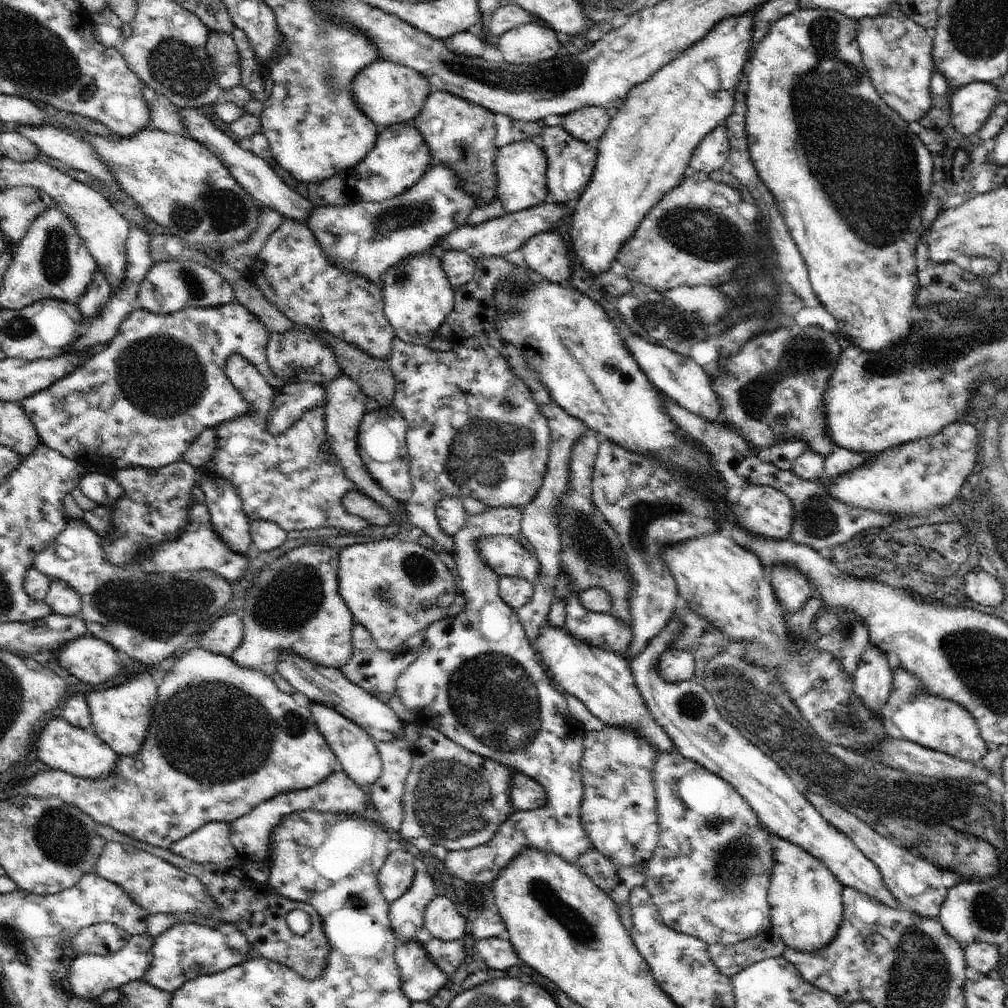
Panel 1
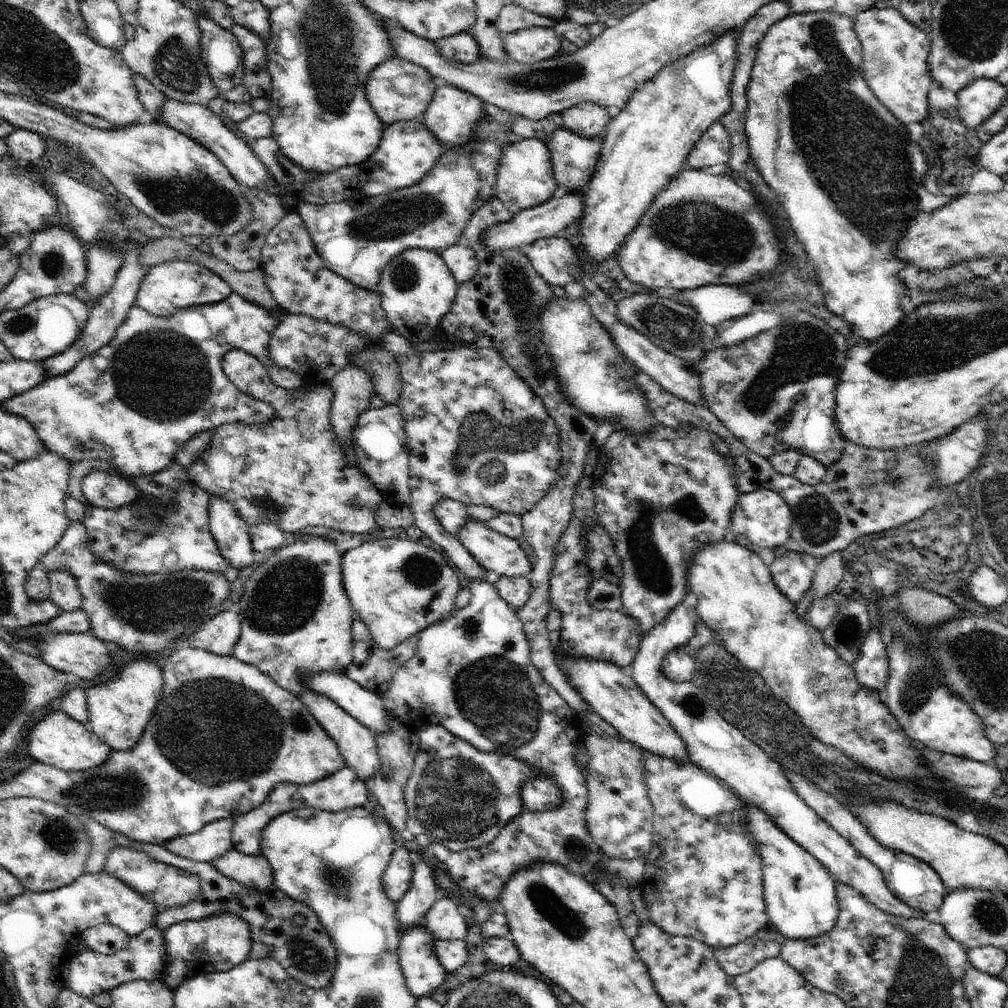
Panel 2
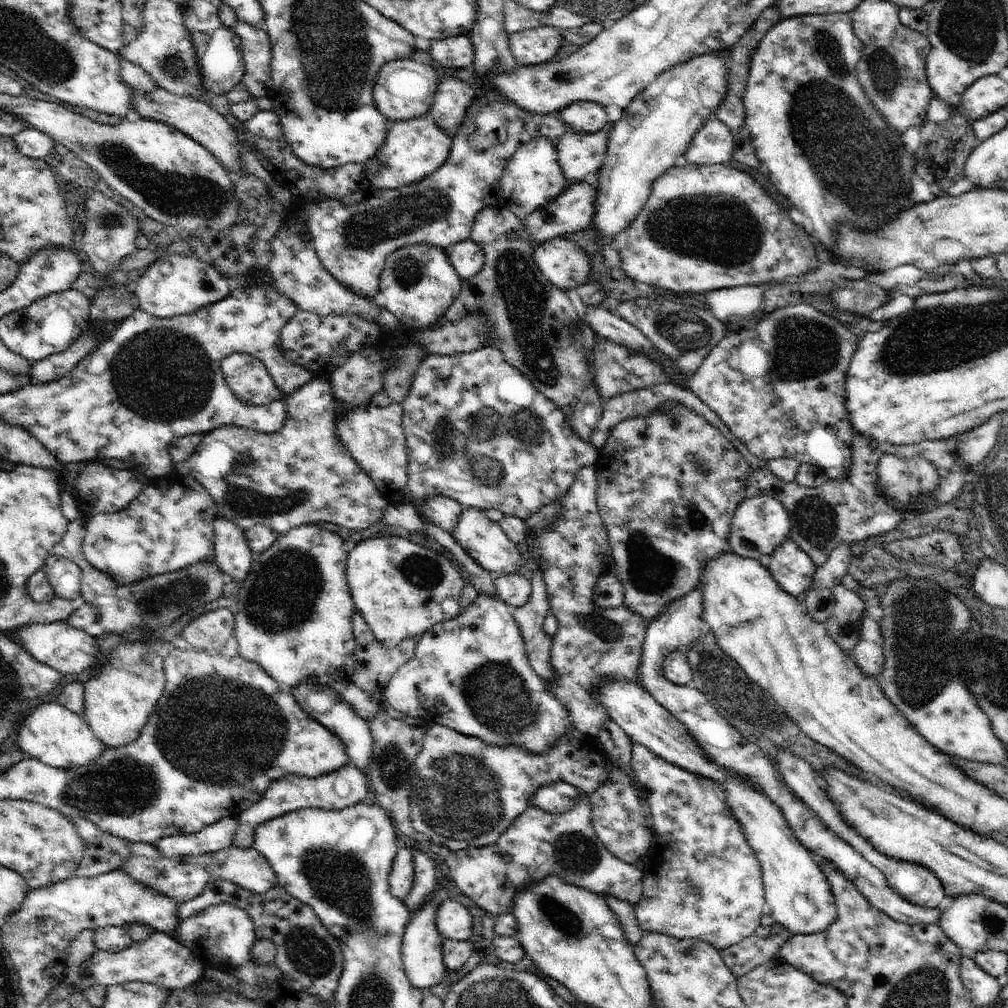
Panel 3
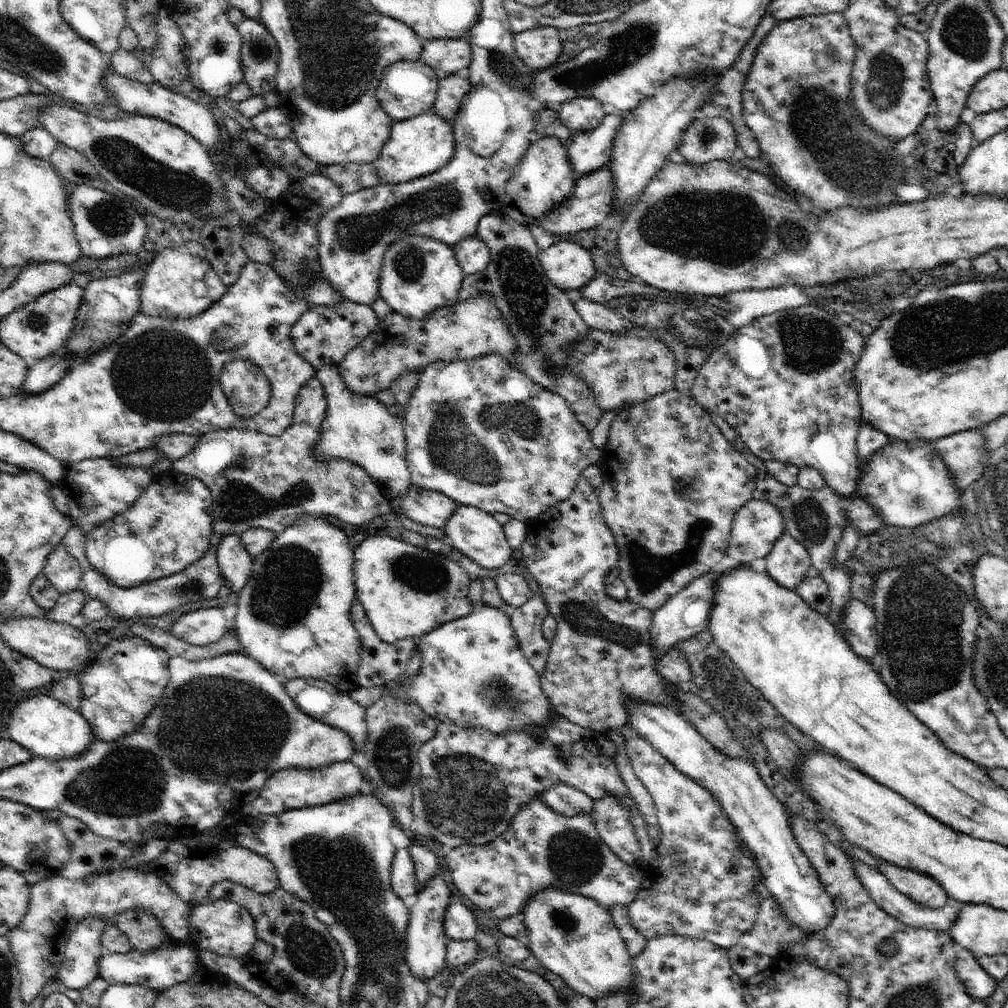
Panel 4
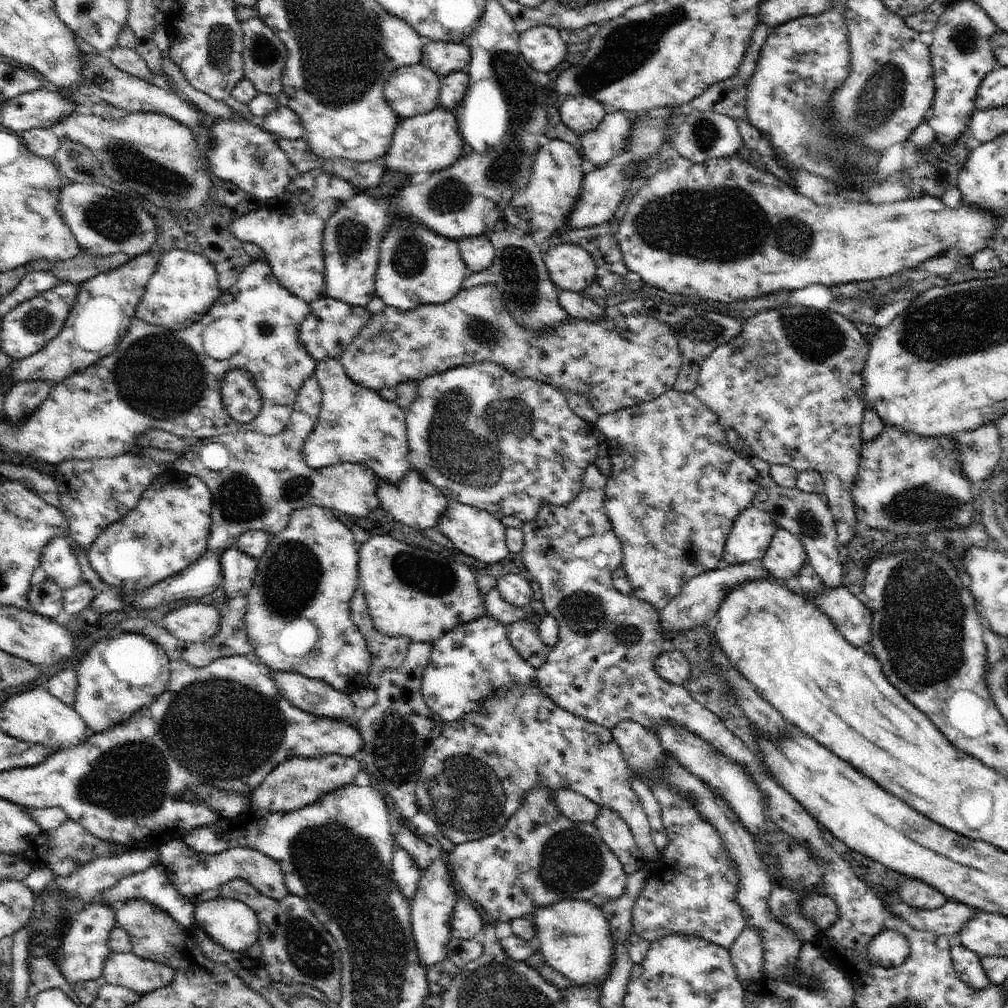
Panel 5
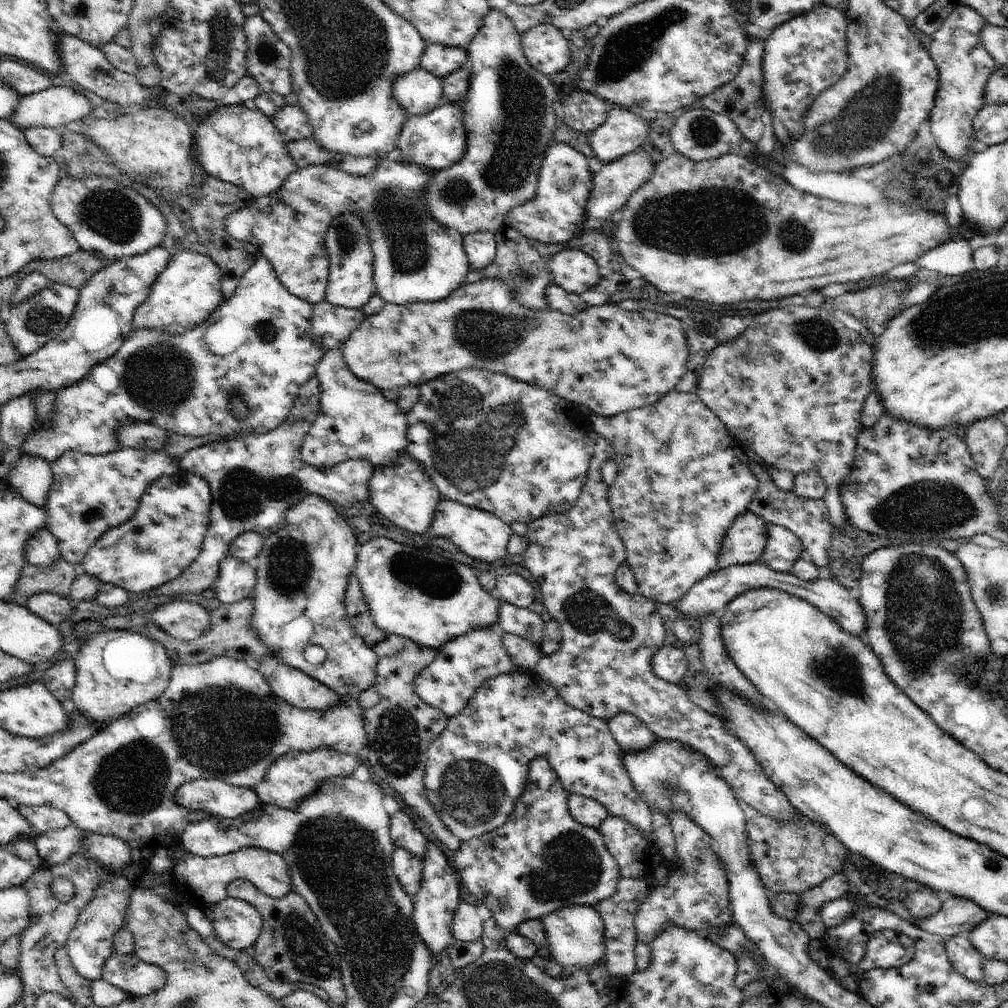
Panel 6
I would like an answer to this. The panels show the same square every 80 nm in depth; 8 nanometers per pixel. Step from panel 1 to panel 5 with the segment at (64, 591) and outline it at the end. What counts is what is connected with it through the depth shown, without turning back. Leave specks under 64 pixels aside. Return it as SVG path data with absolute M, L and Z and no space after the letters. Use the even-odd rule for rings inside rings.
M66 536L52 537L42 548L40 559L41 570L62 590L82 581L81 566Z

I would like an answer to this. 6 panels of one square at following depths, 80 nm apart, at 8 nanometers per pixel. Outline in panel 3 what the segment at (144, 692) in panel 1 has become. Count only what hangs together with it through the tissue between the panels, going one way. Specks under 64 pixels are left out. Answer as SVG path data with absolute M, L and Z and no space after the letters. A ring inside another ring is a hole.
M146 642L122 643L108 651L109 662L102 666L101 673L83 684L85 694L85 709L83 718L92 732L105 746L119 747L134 742L140 731L148 722L149 716L156 710L157 702L165 689L166 677L163 669L165 655L154 650Z

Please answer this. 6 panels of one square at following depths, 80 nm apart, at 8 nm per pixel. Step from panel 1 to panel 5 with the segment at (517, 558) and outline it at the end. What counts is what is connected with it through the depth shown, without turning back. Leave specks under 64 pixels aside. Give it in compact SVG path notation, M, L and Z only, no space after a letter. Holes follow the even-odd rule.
M450 501L446 510L442 512L436 528L446 538L449 538L452 544L454 544L454 547L458 548L460 552L470 555L472 558L477 558L482 562L486 562L488 566L490 564L496 564L500 559L508 556L509 550L505 533L507 526L495 516L476 507Z

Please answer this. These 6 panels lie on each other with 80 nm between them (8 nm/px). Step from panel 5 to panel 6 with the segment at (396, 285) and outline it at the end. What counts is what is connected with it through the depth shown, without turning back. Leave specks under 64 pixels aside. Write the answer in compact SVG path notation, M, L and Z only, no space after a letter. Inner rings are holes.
M386 157L377 162L374 172L367 175L350 174L330 163L296 169L287 176L277 191L254 198L250 206L229 214L225 218L225 231L232 238L252 243L261 256L272 263L278 280L288 291L300 300L317 305L325 300L328 284L330 259L325 238L330 223L348 213L358 215L367 225L370 248L374 255L373 279L376 294L386 303L395 305L445 299L465 283L471 268L464 250L463 234L435 221L422 197L435 177L434 171L419 164L390 161Z

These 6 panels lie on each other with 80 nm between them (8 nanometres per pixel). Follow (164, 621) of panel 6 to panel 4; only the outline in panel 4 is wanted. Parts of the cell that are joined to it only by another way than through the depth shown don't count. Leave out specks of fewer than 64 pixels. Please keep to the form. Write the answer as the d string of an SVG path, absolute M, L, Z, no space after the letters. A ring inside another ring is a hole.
M209 606L207 609L197 609L179 616L171 625L171 633L185 643L205 647L206 645L215 643L220 637L225 635L228 629L232 629L234 621L230 621L224 617L223 608Z

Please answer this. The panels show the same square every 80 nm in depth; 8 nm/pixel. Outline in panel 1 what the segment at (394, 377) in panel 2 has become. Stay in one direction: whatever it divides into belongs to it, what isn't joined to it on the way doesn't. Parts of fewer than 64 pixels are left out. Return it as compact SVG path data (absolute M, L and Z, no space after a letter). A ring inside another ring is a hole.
M328 331L317 332L317 335L329 342L339 358L342 372L357 380L368 397L373 398L380 408L393 406L396 381L388 359L371 357L361 348Z

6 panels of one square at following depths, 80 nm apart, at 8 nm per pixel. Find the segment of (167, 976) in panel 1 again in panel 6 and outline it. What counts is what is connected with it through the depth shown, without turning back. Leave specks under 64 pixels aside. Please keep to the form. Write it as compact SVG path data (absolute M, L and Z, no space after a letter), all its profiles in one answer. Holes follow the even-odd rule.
M230 896L204 914L210 919L217 937L226 946L239 952L253 946L263 927L261 914L253 904Z

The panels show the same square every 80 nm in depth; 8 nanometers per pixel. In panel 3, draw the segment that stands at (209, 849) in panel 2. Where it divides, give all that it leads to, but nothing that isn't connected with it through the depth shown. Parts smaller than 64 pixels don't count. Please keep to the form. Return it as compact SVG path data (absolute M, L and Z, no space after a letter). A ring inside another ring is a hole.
M222 817L218 822L205 826L197 833L164 837L153 845L164 857L178 855L186 858L218 852L232 845L238 823L238 818Z

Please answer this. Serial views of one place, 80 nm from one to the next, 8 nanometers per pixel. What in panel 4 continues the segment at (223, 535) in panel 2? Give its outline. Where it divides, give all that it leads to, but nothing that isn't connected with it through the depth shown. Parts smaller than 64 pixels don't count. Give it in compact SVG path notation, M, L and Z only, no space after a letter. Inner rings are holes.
M227 533L217 550L217 565L225 578L226 585L236 596L239 596L246 586L255 559L245 549L239 536L235 533Z

